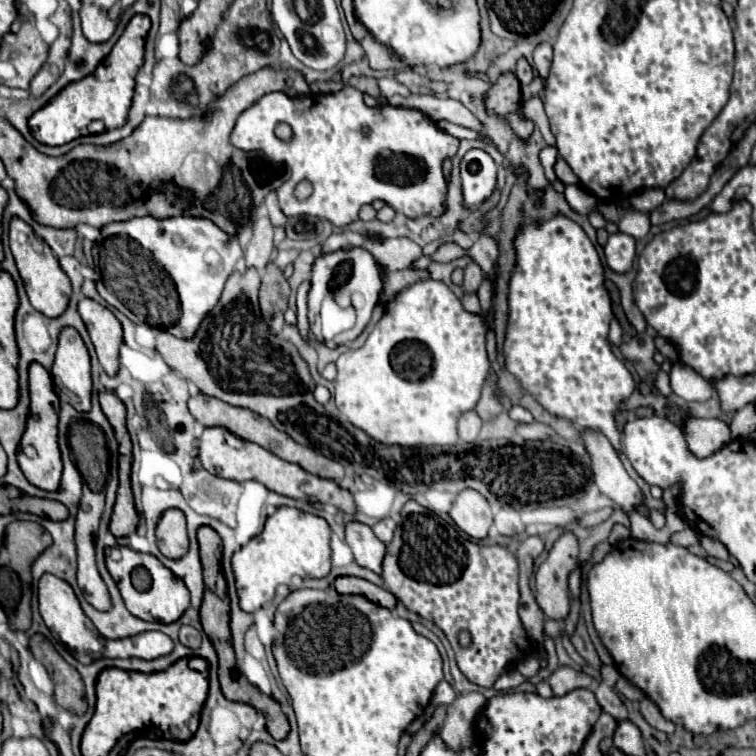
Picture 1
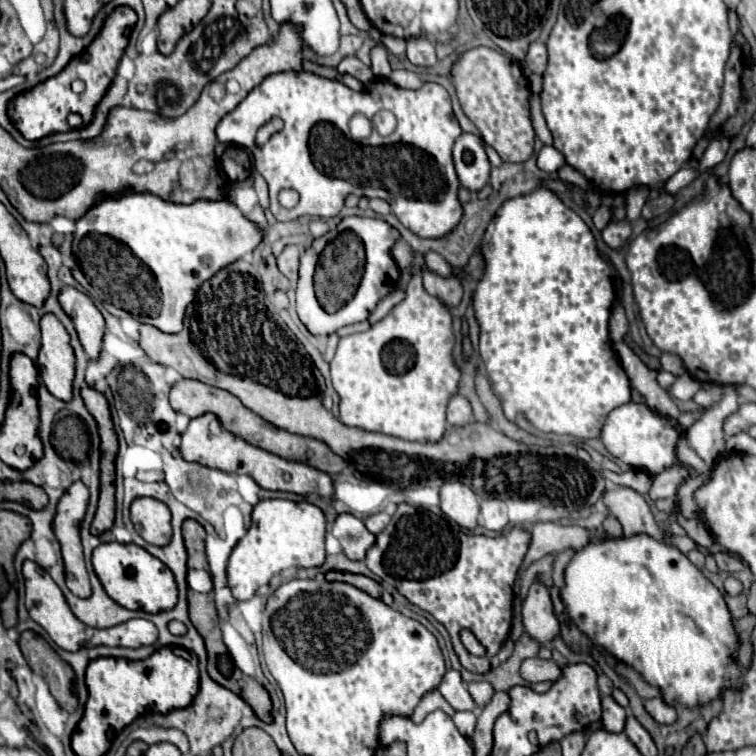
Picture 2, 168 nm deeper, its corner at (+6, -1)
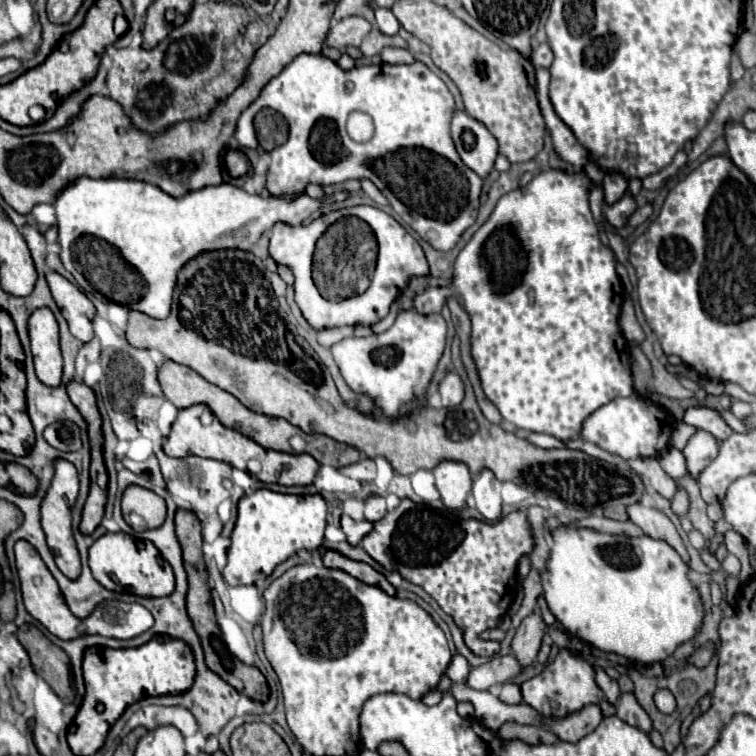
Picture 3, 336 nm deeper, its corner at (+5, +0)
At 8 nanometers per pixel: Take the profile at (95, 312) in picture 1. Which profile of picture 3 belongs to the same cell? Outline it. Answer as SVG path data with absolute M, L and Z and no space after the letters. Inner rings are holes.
M48 272L46 280L62 316L70 326L70 332L80 342L90 342L94 338L94 328L92 328L96 316L94 304L86 298L84 292L80 292L72 282L68 282L58 272Z

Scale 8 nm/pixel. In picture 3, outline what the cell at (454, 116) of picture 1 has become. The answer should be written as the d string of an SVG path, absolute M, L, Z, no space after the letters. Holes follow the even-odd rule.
M384 48L380 58L386 64L412 64L414 62L412 54L408 50L402 50L402 48Z

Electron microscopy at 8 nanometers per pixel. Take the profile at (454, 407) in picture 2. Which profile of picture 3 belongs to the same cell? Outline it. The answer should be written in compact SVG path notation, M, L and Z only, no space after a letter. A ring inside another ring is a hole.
M450 372L442 382L440 382L440 396L442 396L442 406L444 408L454 408L462 404L464 400L464 384L456 372Z

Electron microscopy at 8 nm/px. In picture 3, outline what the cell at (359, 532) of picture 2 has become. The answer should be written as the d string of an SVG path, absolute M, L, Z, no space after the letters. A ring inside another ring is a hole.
M342 514L342 518L340 518L340 528L342 528L342 532L346 534L348 544L350 544L350 546L358 546L358 544L362 542L362 538L372 530L372 524L366 522L366 520L354 522L350 516Z

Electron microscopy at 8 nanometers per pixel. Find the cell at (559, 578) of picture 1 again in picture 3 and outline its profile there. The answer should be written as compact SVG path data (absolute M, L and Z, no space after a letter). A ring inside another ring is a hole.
M532 612L528 618L522 620L512 640L512 650L522 666L528 666L536 660L544 636L546 636L546 622L540 616L540 612Z

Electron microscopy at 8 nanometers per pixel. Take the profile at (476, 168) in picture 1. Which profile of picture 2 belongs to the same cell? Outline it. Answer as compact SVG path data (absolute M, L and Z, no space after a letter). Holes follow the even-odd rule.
M461 133L453 147L453 161L459 181L469 191L479 191L489 181L489 159L483 139L473 133Z

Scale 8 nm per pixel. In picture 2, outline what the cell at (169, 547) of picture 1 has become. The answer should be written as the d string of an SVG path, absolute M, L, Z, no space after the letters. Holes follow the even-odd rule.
M139 497L131 503L131 521L135 531L153 545L167 545L171 539L169 507L153 497Z

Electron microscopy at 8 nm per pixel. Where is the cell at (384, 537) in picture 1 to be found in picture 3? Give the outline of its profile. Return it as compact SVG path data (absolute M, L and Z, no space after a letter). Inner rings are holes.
M380 496L368 498L364 512L366 512L366 520L372 522L372 524L378 522L378 520L382 520L386 516L386 500L380 498Z

